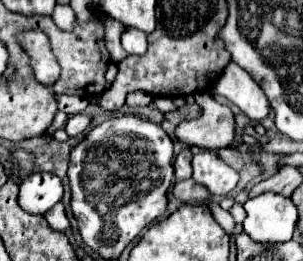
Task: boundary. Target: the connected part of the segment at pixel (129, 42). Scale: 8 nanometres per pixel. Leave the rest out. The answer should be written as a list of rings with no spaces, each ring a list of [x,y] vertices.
[[[126,29],[122,33],[122,47],[126,49],[126,53],[146,53],[148,41],[146,41],[146,33],[138,31],[138,29]]]

